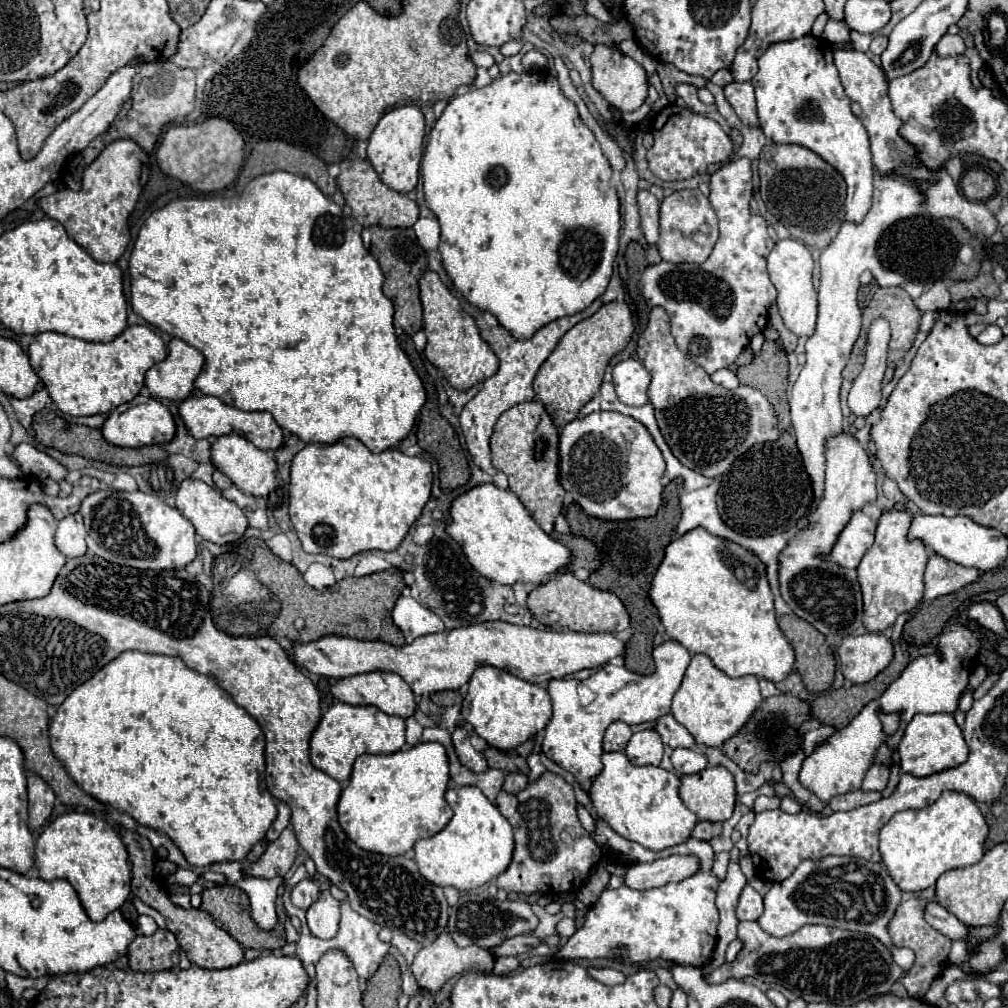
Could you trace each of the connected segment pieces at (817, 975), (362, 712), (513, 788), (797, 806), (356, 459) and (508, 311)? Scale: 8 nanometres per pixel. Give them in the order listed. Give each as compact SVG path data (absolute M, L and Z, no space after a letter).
M741 921L739 939L745 941L745 947L737 959L733 963L721 965L719 971L709 971L703 975L707 983L717 985L725 983L727 979L757 977L765 983L783 985L805 1001L855 1005L873 993L887 993L903 973L903 969L895 965L891 951L865 933L837 929L835 937L833 929L825 925L805 925L793 935L773 937L755 921Z
M335 703L335 705L329 707L329 711L323 715L317 729L313 731L313 737L311 737L311 763L317 769L321 769L323 773L327 773L329 777L337 779L339 783L345 783L351 777L353 763L359 755L363 755L363 753L395 753L395 751L403 749L403 745L405 745L405 719L385 715L383 711L379 711L373 705L355 707L355 705L347 705L347 703Z
M507 773L503 789L505 789L507 793L517 793L517 791L525 789L527 783L529 783L529 781L527 781L527 775L525 775L525 773Z
M783 797L781 799L781 809L787 813L799 813L805 807L805 803L801 803L797 797Z
M345 437L331 445L311 443L295 455L291 465L289 515L305 553L323 553L335 559L351 559L361 551L393 551L421 515L425 503L431 497L431 485L431 463L421 457L409 457L397 449L371 453L355 437Z
M547 71L507 73L493 79L493 83L483 89L471 87L463 95L453 97L429 133L429 141L421 163L421 173L423 173L423 193L425 193L427 207L435 213L441 225L441 243L438 250L441 251L443 267L447 275L453 279L457 291L471 305L479 307L481 311L493 313L499 319L499 323L519 341L529 339L537 329L541 329L549 321L581 313L585 307L589 307L597 297L605 293L613 271L613 261L619 249L619 229L623 223L619 213L617 191L609 183L611 165L607 157L601 153L601 147L593 131L581 121L575 103L561 93L557 79L551 77Z

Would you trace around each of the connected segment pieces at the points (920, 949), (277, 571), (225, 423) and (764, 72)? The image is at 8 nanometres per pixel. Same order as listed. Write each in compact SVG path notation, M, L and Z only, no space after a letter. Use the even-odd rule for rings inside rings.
M911 897L907 901L903 901L897 907L897 913L893 917L893 921L889 923L889 935L895 947L909 947L915 953L915 963L909 971L905 971L905 975L899 979L899 983L903 983L903 987L909 991L911 997L915 999L923 999L925 993L929 991L933 979L943 971L945 963L947 963L947 955L951 949L951 939L945 937L943 933L939 933L937 929L933 929L927 921L925 921L925 907L929 901L919 899L919 897Z
M249 537L233 551L215 559L211 615L217 629L233 637L269 635L309 643L325 635L343 635L353 639L385 641L401 647L405 645L405 637L395 627L391 611L401 597L403 587L403 573L393 567L361 579L347 577L329 589L317 591L303 581L295 565L273 555L263 539ZM297 617L305 619L303 629L295 629L293 621Z
M191 395L189 399L185 399L179 405L179 413L181 413L181 417L183 417L185 425L187 425L187 431L195 439L201 439L201 437L221 437L221 435L235 433L235 435L245 437L247 441L251 441L255 447L259 447L263 451L277 451L277 449L281 449L285 445L283 431L281 431L281 427L275 423L275 419L269 413L241 411L241 409L225 405L223 401L219 401L215 397L209 397L209 395L199 395L199 397Z
M813 35L771 43L759 57L759 71L751 85L755 87L757 115L765 137L775 143L807 147L835 167L847 183L845 221L861 223L871 209L873 195L869 135L861 119L851 113L851 101L833 63L831 43Z

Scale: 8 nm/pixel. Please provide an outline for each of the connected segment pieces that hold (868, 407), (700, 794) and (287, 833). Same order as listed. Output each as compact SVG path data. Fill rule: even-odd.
M879 317L871 323L867 333L867 355L859 377L849 391L849 409L859 417L867 417L881 403L883 375L887 369L887 351L891 341L889 321Z
M707 767L701 773L695 775L685 775L681 777L681 787L679 787L679 795L683 799L683 803L701 819L701 821L727 821L733 815L735 809L735 781L733 775L725 769L725 767Z
M285 829L277 841L271 841L267 845L261 859L245 865L245 875L259 879L283 877L291 869L299 851L300 846L295 833L291 829Z

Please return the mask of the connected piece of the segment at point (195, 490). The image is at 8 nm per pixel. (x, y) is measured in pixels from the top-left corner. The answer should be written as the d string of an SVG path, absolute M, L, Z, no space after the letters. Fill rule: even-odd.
M185 479L177 491L177 509L195 525L197 535L201 535L205 541L217 543L217 545L229 545L243 537L247 525L245 513L229 499L221 495L219 489L209 487L203 481L197 479Z

